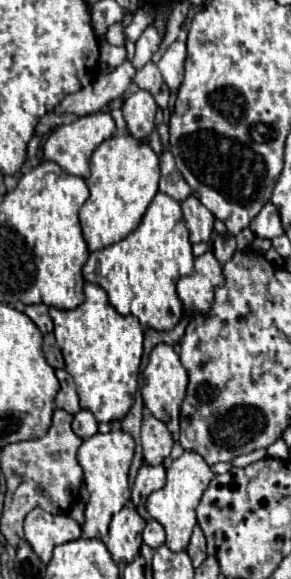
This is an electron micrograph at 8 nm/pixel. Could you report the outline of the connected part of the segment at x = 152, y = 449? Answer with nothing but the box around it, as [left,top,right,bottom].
[141,414,173,464]

